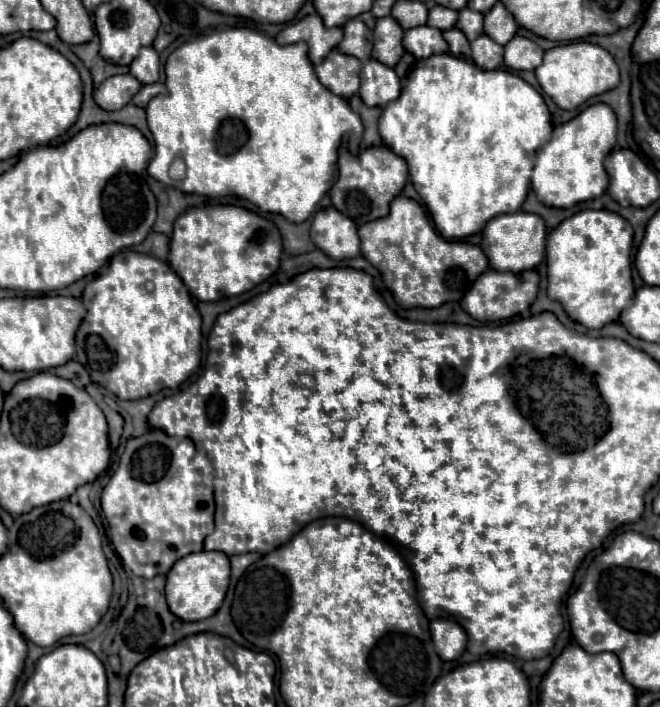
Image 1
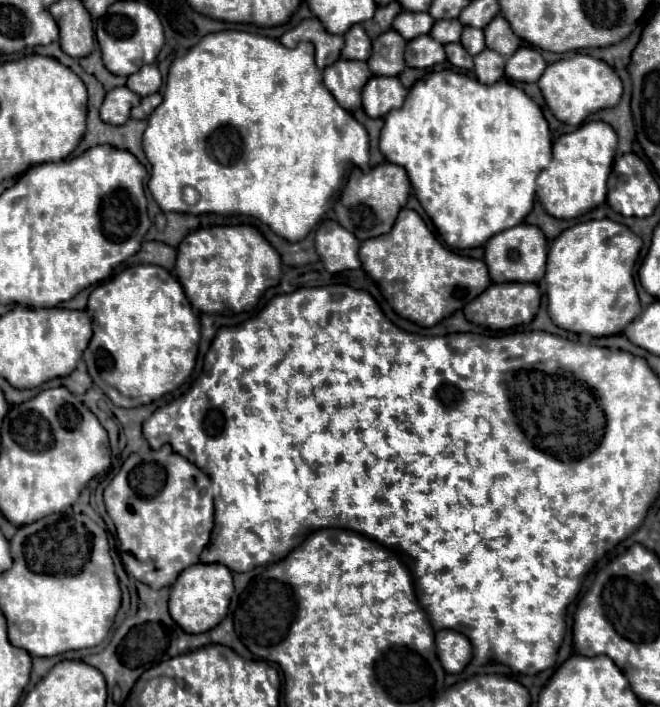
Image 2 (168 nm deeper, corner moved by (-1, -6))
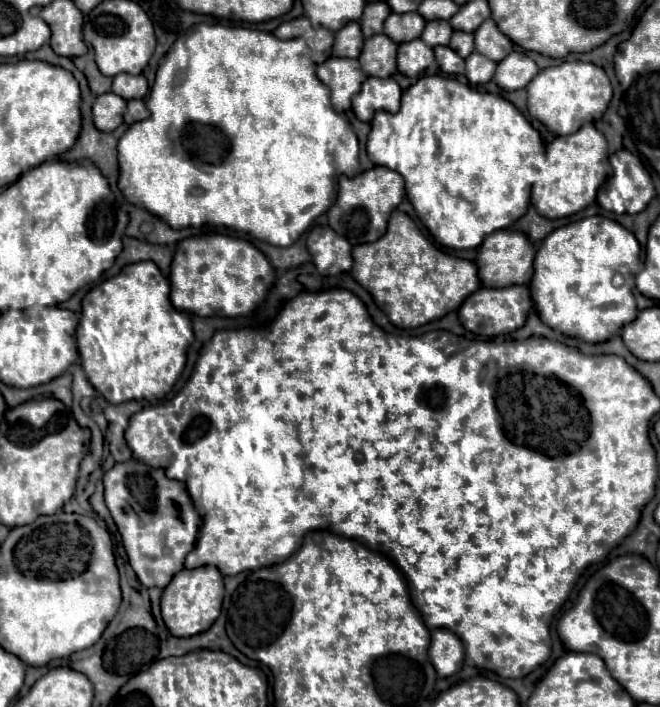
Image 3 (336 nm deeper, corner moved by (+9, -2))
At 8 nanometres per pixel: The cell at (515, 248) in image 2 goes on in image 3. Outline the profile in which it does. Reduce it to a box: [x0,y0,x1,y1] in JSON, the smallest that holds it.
[475,229,535,287]

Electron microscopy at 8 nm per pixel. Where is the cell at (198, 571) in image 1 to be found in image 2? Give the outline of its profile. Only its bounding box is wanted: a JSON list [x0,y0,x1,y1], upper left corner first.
[169,563,233,635]

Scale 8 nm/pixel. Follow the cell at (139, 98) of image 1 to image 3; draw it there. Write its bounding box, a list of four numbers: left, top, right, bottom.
[125,99,149,123]

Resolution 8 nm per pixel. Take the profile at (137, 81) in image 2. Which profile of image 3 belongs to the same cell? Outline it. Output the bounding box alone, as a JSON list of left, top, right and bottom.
[113,73,149,99]

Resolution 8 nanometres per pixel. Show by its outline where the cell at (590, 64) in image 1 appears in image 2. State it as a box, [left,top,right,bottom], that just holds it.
[537,53,623,125]

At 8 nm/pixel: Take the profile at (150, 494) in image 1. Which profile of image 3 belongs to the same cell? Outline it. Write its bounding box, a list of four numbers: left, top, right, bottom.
[103,459,201,587]

